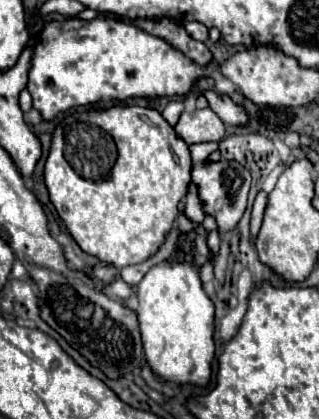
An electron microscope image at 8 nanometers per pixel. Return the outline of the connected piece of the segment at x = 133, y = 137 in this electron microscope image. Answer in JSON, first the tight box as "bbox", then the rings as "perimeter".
{"bbox":[43,104,191,268],"perimeter":[[[121,104],[121,106],[113,106],[113,108],[105,108],[105,110],[71,110],[71,112],[65,112],[63,116],[59,116],[55,122],[43,178],[45,178],[45,186],[49,190],[51,204],[55,206],[59,218],[65,222],[69,234],[81,246],[81,250],[103,260],[103,262],[111,262],[117,268],[125,268],[129,264],[139,264],[139,262],[147,260],[149,256],[153,256],[159,250],[161,242],[165,242],[165,234],[173,228],[173,220],[177,218],[177,202],[187,194],[187,184],[191,182],[189,144],[183,138],[179,138],[175,128],[153,108],[123,106]]]}

